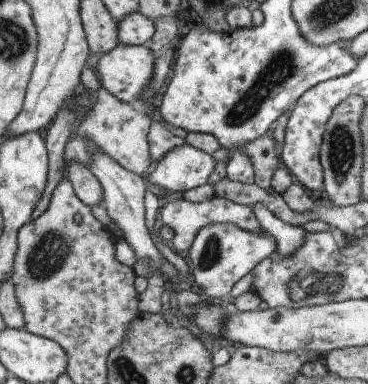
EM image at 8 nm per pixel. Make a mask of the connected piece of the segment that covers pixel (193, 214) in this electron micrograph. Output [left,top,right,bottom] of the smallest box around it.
[160,196,259,255]

